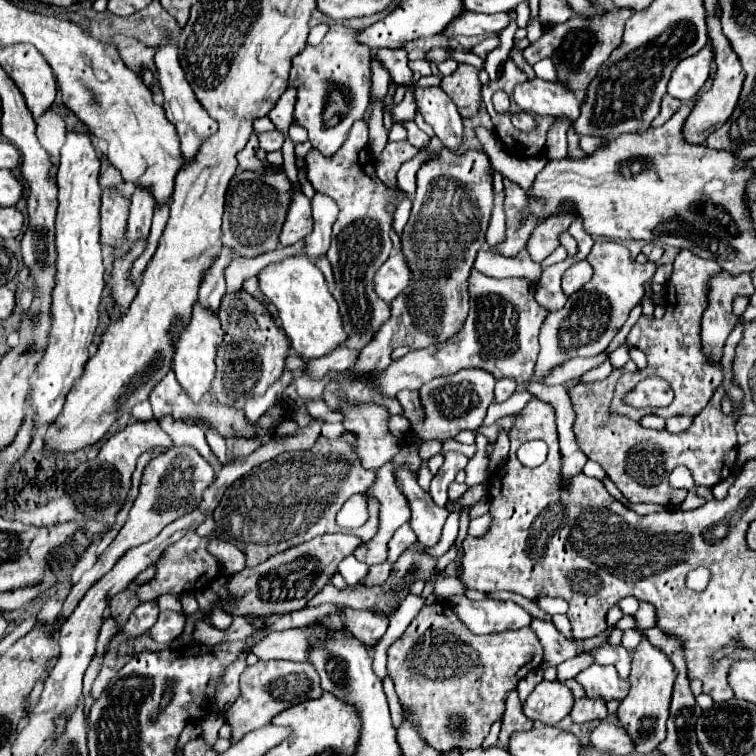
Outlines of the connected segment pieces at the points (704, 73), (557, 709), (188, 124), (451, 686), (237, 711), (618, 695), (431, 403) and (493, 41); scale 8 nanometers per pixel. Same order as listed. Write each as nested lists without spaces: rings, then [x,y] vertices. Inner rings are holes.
[[[706,45],[694,57],[680,61],[680,65],[672,71],[672,77],[668,81],[668,95],[680,101],[690,101],[692,97],[696,97],[698,91],[704,87],[706,79],[710,77],[712,59],[714,59],[714,53]]]
[[[542,681],[528,695],[522,705],[522,711],[532,721],[556,725],[572,711],[572,705],[574,695],[566,685],[562,685],[560,681]]]
[[[166,43],[166,45],[160,45],[158,53],[154,55],[154,61],[156,61],[156,69],[158,69],[158,81],[162,85],[162,95],[164,95],[164,111],[166,111],[166,117],[176,125],[178,129],[178,135],[180,135],[180,141],[182,141],[182,155],[184,155],[184,161],[186,163],[192,163],[200,145],[212,135],[216,133],[218,129],[218,123],[208,115],[208,111],[200,105],[200,101],[196,99],[192,87],[188,85],[186,81],[186,75],[180,67],[180,61],[178,61],[178,51],[174,45]]]
[[[440,601],[440,603],[434,603],[434,605],[422,607],[420,613],[412,619],[412,623],[408,625],[408,629],[404,631],[404,635],[402,635],[400,639],[396,639],[396,641],[388,647],[388,675],[390,675],[390,679],[394,681],[394,689],[396,689],[398,697],[400,697],[400,703],[402,703],[402,707],[406,709],[406,715],[410,715],[410,721],[412,721],[412,725],[414,725],[414,729],[420,733],[420,737],[422,737],[424,741],[428,741],[428,745],[432,745],[432,747],[438,749],[438,751],[476,749],[476,747],[480,747],[482,741],[484,741],[484,737],[488,735],[492,723],[498,721],[498,719],[502,717],[502,713],[504,713],[504,699],[506,699],[506,693],[508,693],[510,689],[514,689],[520,679],[524,679],[530,671],[538,669],[540,665],[542,665],[542,645],[540,645],[540,641],[538,641],[538,637],[536,637],[536,633],[534,633],[532,629],[526,627],[526,629],[518,629],[518,631],[504,631],[504,633],[492,633],[492,635],[474,635],[474,633],[470,633],[468,629],[464,629],[464,625],[460,623],[460,619],[458,619],[456,613],[452,611],[450,603],[446,603],[446,601]],[[452,717],[458,717],[458,719],[464,717],[466,729],[464,729],[464,731],[452,731],[452,729],[450,729]]]
[[[270,659],[270,661],[258,661],[250,667],[246,667],[246,671],[240,677],[240,697],[224,715],[224,719],[232,725],[232,731],[234,731],[232,741],[238,741],[248,731],[268,725],[270,719],[274,715],[278,715],[280,711],[284,711],[296,703],[316,699],[320,695],[322,695],[320,675],[316,675],[314,665],[308,661],[296,663],[296,661]]]
[[[592,665],[588,669],[584,669],[582,673],[576,675],[576,681],[584,687],[586,695],[596,699],[602,697],[606,701],[610,699],[624,699],[628,695],[628,681],[622,681],[616,673],[616,669],[612,667],[604,667],[604,665]]]
[[[464,369],[456,375],[438,377],[420,389],[420,401],[426,411],[426,421],[414,431],[422,441],[426,439],[450,439],[462,429],[476,429],[486,417],[488,405],[494,401],[494,377],[482,369]]]
[[[494,35],[494,37],[486,37],[484,41],[480,41],[474,49],[472,49],[472,53],[476,53],[478,57],[486,57],[494,47],[498,47],[498,43],[500,43],[500,37],[498,35]]]

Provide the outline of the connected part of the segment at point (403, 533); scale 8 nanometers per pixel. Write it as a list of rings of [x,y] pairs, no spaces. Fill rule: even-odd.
[[[409,523],[402,525],[393,535],[388,547],[388,563],[394,565],[396,559],[400,557],[402,551],[406,551],[410,545],[416,543],[417,537],[412,531]]]

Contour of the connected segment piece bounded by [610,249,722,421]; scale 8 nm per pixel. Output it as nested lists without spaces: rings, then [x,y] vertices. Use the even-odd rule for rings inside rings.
[[[688,249],[680,251],[680,255],[674,261],[674,273],[672,273],[670,281],[666,283],[666,315],[662,319],[640,317],[628,335],[628,343],[632,343],[634,347],[638,347],[640,351],[646,353],[648,367],[644,371],[624,373],[620,377],[614,399],[612,399],[611,413],[626,415],[634,421],[640,421],[648,413],[660,415],[664,419],[674,417],[674,415],[696,417],[696,413],[700,413],[700,409],[706,407],[712,393],[716,391],[716,387],[722,381],[722,367],[712,367],[708,363],[708,359],[702,355],[700,319],[702,319],[704,309],[708,307],[708,281],[718,271],[722,271],[722,267],[716,261],[702,259]],[[640,373],[644,373],[645,377],[654,375],[654,377],[662,377],[664,381],[668,381],[674,391],[674,401],[664,409],[632,409],[632,407],[624,405],[622,399],[624,399],[626,391],[630,391],[645,378]]]

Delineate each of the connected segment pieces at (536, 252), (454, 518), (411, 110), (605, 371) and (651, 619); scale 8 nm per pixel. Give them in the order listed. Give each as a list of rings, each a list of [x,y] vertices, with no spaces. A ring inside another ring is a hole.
[[[562,211],[558,217],[550,217],[548,221],[540,223],[530,235],[527,250],[534,261],[542,261],[560,245],[560,235],[568,229],[568,225],[574,221],[572,211]]]
[[[458,509],[458,511],[448,516],[442,529],[442,536],[439,543],[427,550],[424,548],[426,554],[439,558],[450,549],[458,535],[460,511],[461,509]]]
[[[416,72],[413,75],[414,83],[406,89],[404,99],[392,109],[392,123],[400,123],[400,121],[414,121],[416,117],[416,105],[414,105],[414,84],[421,78],[420,73]]]
[[[606,359],[602,365],[598,365],[598,367],[594,367],[592,371],[588,371],[588,373],[584,373],[582,375],[582,383],[592,383],[592,381],[600,381],[600,379],[606,379],[610,373],[614,371],[614,365]]]
[[[640,601],[640,607],[638,607],[638,611],[636,611],[634,617],[636,617],[636,621],[638,621],[638,627],[636,627],[638,631],[656,625],[656,613],[654,613],[652,605],[646,603],[646,601]]]

